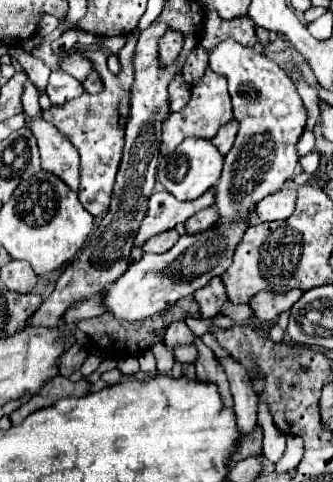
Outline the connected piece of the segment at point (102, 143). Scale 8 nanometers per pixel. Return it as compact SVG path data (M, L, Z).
M130 35L126 41L126 47L120 49L118 53L120 65L122 65L122 71L118 75L110 73L106 65L108 55L104 53L104 49L84 51L84 55L94 65L94 71L100 75L104 89L98 95L82 93L78 99L72 99L70 103L64 103L62 107L50 107L48 111L42 111L42 117L50 121L52 125L56 125L80 153L78 199L84 205L84 209L90 211L94 217L102 215L110 203L114 175L118 171L118 159L122 157L124 127L128 123L128 109L130 109L130 87L134 83L134 69L132 69L134 47L136 47L136 37Z

